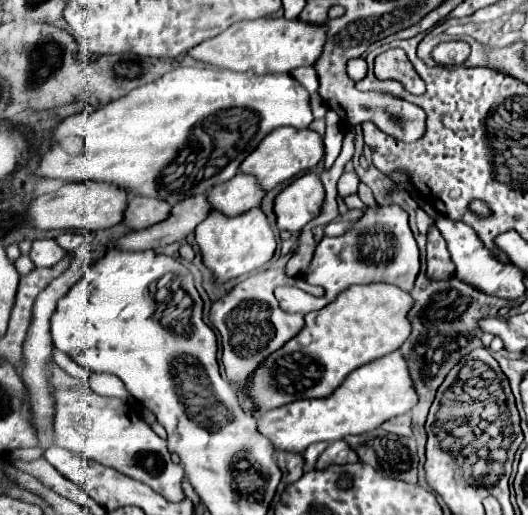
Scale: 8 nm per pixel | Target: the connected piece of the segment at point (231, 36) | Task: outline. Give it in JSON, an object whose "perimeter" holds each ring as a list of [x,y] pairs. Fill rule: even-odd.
{"perimeter":[[[264,17],[264,19],[234,23],[220,35],[192,47],[188,55],[216,69],[230,69],[230,71],[252,69],[256,73],[288,73],[290,69],[296,69],[300,65],[312,65],[322,53],[324,37],[326,37],[326,27],[300,23],[298,19],[286,21],[284,17],[280,19]]]}

